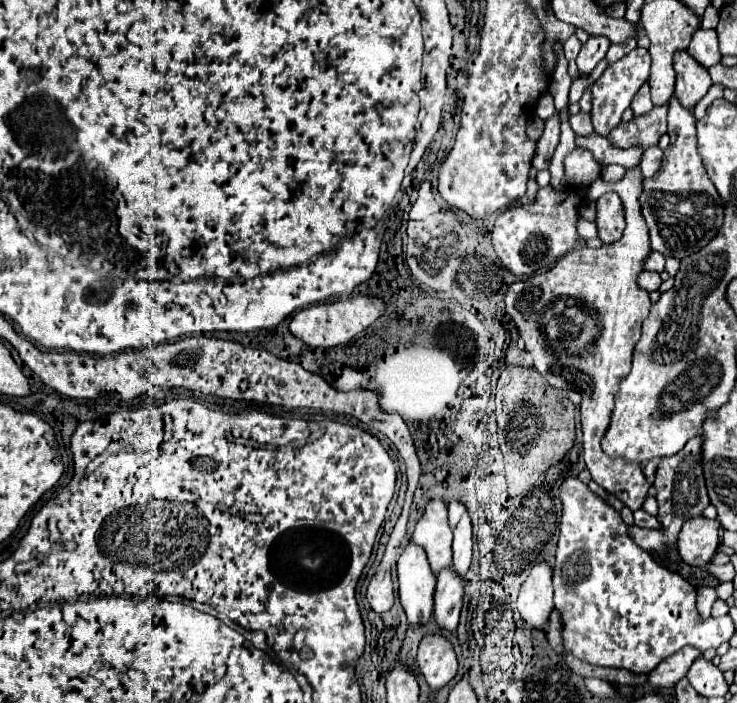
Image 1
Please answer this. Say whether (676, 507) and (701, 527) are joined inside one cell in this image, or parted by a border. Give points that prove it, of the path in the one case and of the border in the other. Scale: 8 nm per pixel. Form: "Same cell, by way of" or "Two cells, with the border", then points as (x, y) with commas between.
Two cells, with the border (680, 560), (679, 552), (677, 551), (677, 539), (679, 533), (681, 532), (683, 523), (685, 523), (685, 521), (688, 521), (689, 519), (702, 516)

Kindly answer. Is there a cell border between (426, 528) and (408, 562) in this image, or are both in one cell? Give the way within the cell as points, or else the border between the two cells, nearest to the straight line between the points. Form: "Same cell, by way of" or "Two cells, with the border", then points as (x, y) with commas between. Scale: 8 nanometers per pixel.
Two cells, with the border (412, 540), (418, 546), (421, 546), (422, 550), (425, 550), (429, 565), (431, 566), (433, 573), (436, 574)

